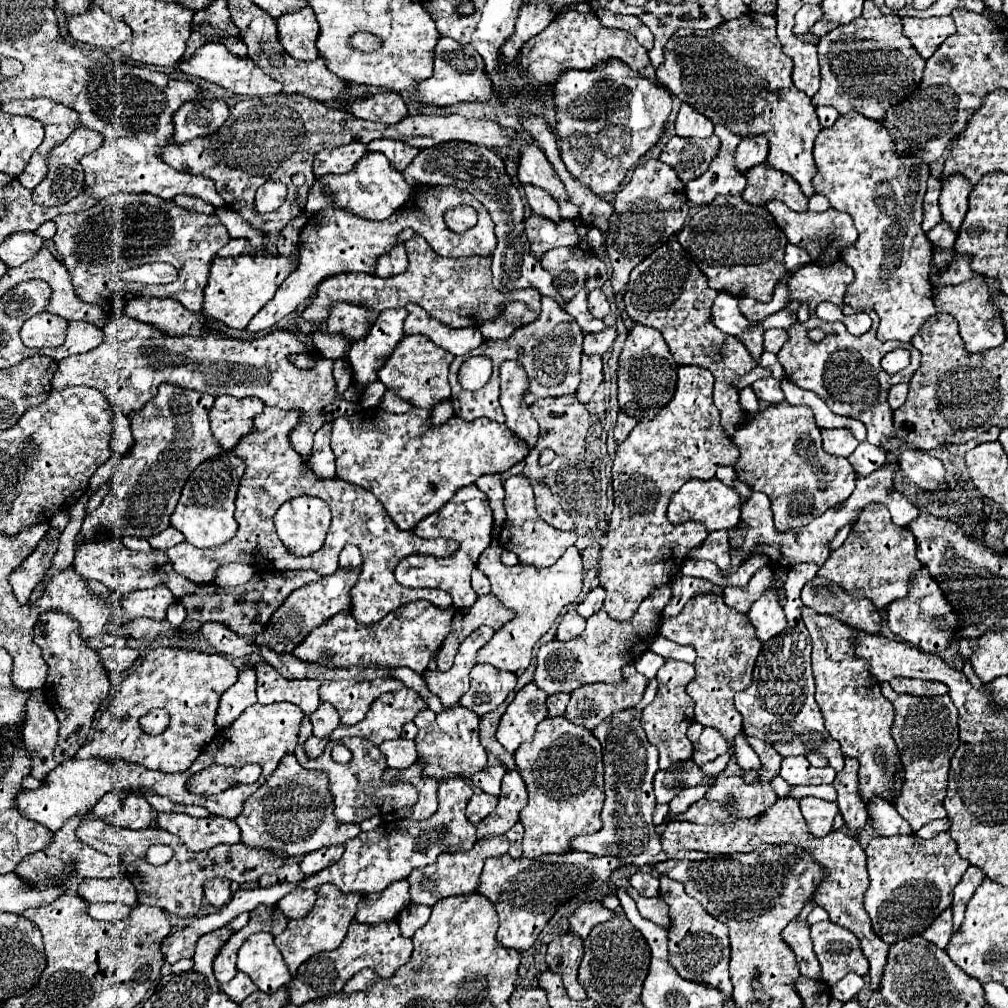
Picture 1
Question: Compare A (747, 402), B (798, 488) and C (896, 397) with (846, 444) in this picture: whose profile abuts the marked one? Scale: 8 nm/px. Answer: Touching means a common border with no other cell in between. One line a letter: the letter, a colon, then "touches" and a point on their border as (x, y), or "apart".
A: apart
B: touches (825, 449)
C: apart

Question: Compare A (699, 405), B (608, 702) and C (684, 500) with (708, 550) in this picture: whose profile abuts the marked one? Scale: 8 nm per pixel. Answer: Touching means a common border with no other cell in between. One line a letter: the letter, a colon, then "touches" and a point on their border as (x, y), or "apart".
A: touches (696, 547)
B: apart
C: touches (718, 530)

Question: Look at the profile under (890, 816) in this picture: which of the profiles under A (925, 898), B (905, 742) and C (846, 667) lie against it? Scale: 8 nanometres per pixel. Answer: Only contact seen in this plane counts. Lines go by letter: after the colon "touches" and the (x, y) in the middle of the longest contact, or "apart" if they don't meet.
A: touches (895, 834)
B: touches (902, 816)
C: touches (882, 798)

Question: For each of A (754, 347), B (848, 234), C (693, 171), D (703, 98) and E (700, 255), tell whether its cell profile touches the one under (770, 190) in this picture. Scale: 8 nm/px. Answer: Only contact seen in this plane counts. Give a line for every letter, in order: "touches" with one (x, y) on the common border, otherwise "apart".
A: apart
B: touches (786, 205)
C: apart
D: touches (790, 175)
E: touches (749, 201)

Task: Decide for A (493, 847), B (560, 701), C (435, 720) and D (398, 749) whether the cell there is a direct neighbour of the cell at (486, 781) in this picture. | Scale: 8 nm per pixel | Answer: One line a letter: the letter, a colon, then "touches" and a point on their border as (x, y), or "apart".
A: apart
B: apart
C: touches (479, 771)
D: apart

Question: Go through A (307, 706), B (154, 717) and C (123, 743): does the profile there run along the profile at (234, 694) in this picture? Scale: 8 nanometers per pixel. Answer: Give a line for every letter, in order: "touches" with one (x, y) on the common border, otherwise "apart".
A: touches (256, 683)
B: apart
C: touches (219, 701)

